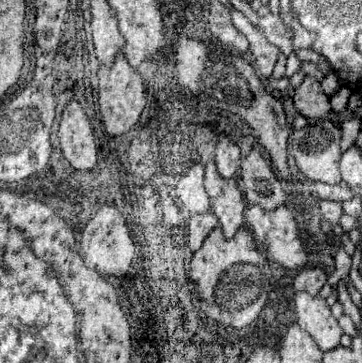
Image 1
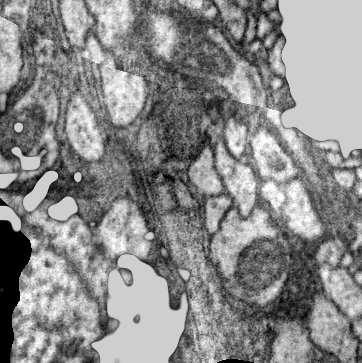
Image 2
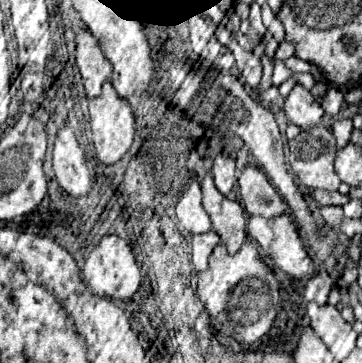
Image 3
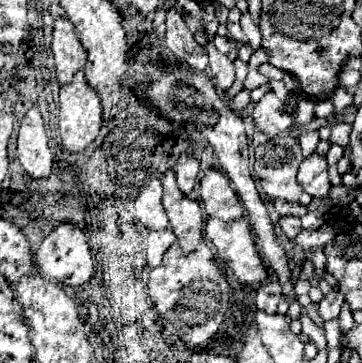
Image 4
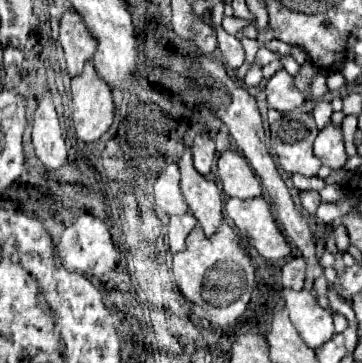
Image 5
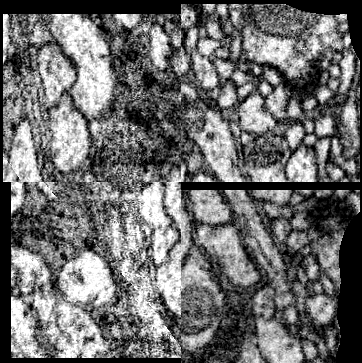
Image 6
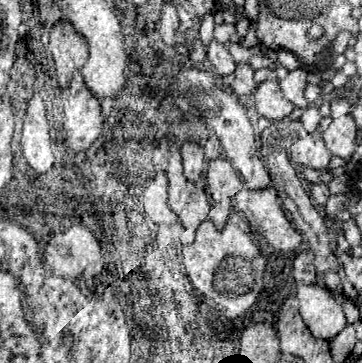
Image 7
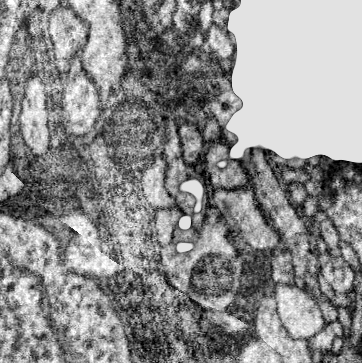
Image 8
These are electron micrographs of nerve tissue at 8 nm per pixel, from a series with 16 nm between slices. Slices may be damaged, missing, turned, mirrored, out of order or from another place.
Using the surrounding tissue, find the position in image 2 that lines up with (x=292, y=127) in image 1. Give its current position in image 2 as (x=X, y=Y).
(x=270, y=89)

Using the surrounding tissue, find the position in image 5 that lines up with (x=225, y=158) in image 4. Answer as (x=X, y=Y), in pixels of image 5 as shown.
(x=240, y=137)

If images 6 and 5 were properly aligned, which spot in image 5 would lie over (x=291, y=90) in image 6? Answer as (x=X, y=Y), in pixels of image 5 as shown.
(x=318, y=67)

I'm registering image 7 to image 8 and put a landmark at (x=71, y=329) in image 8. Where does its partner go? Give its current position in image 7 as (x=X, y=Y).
(x=49, y=329)

